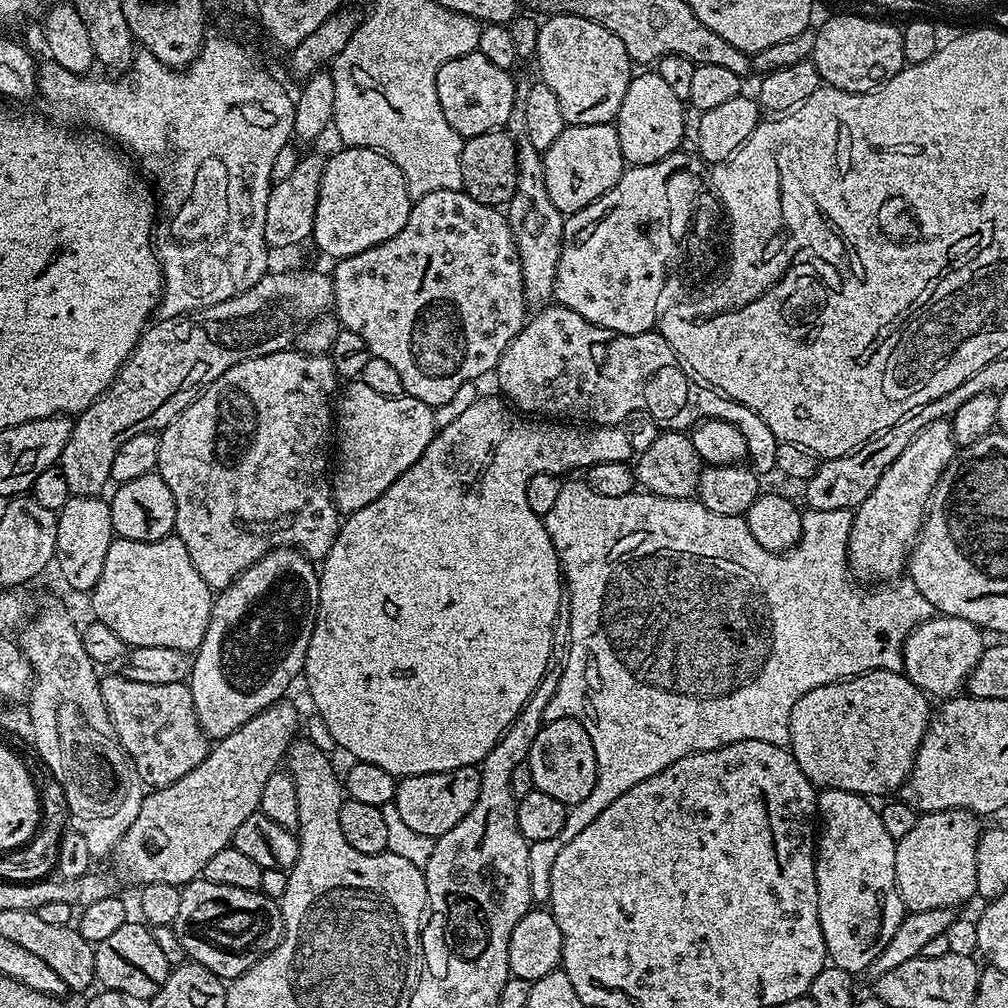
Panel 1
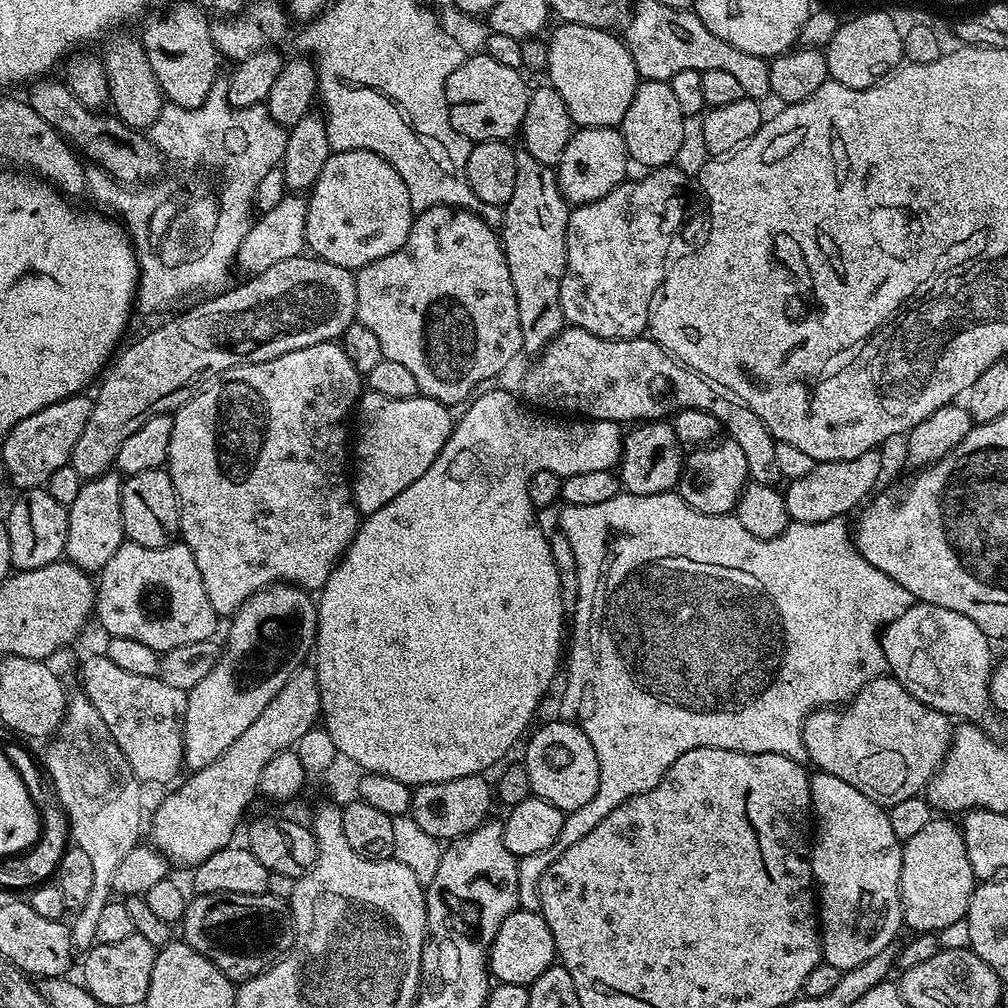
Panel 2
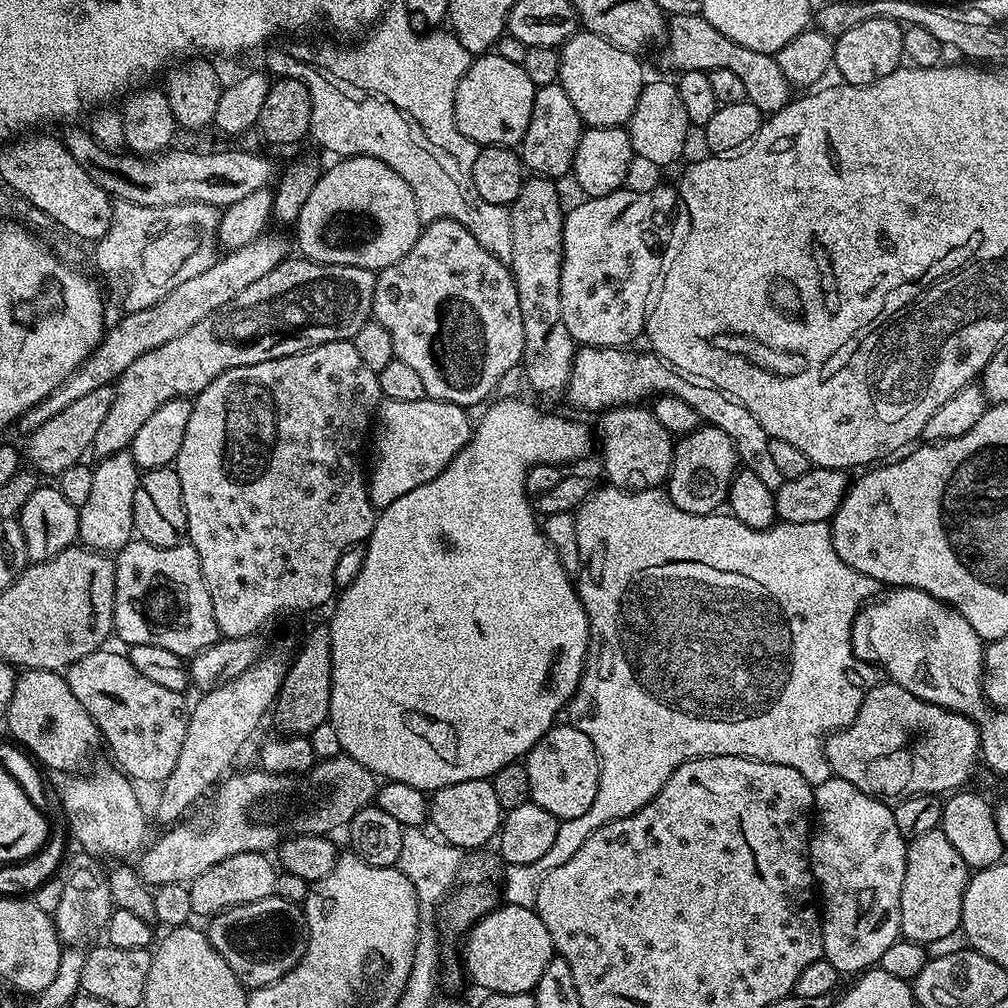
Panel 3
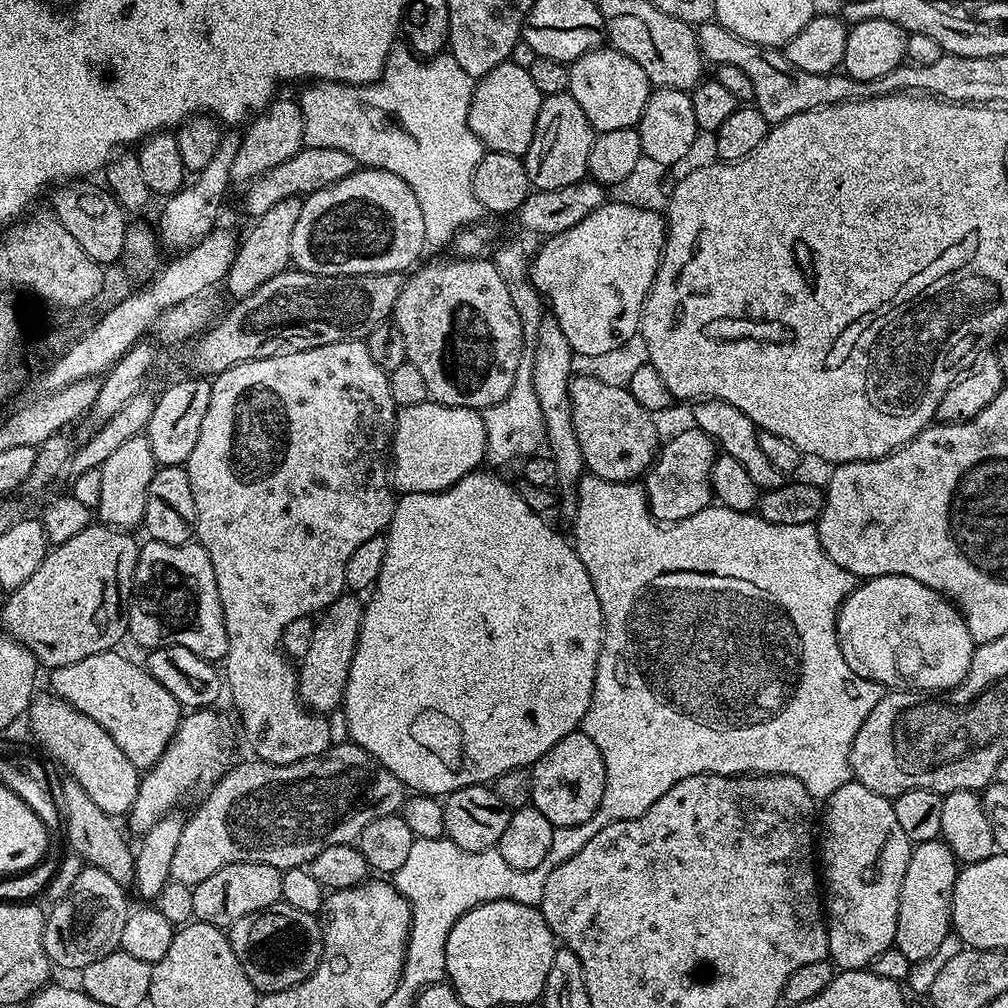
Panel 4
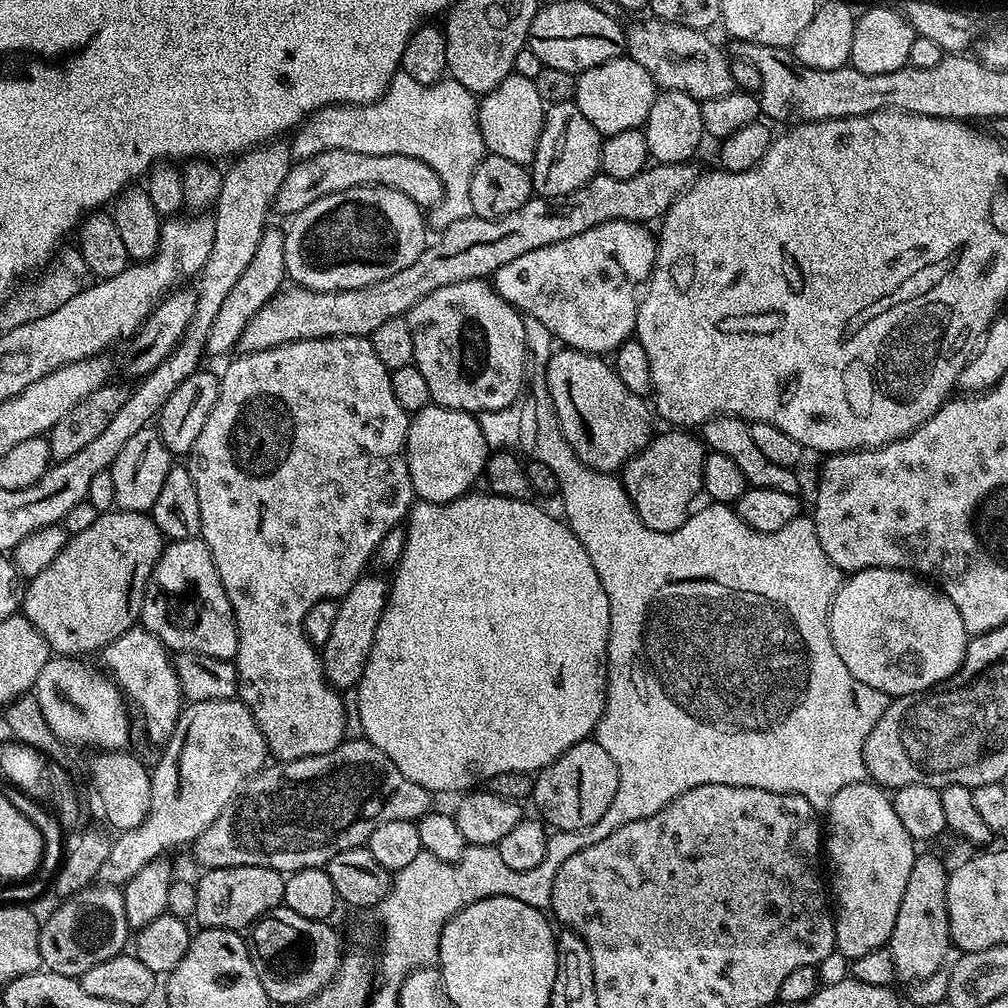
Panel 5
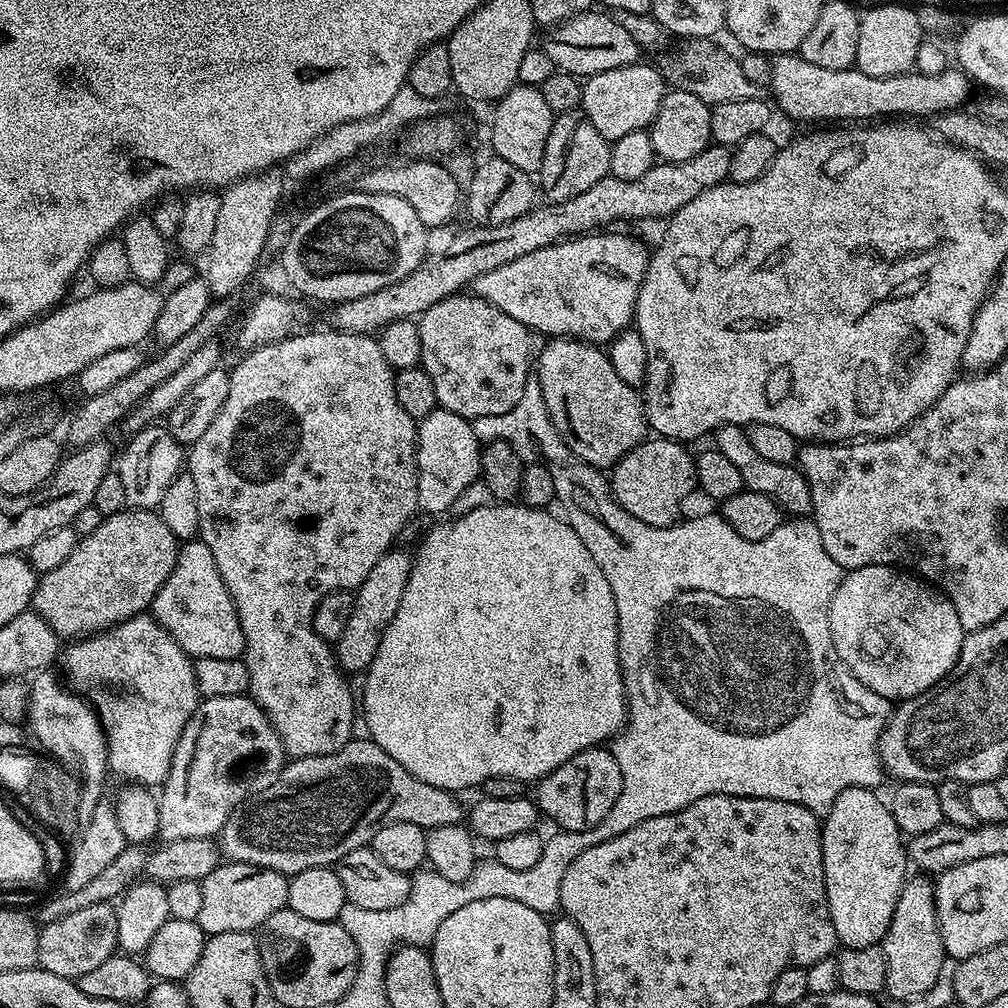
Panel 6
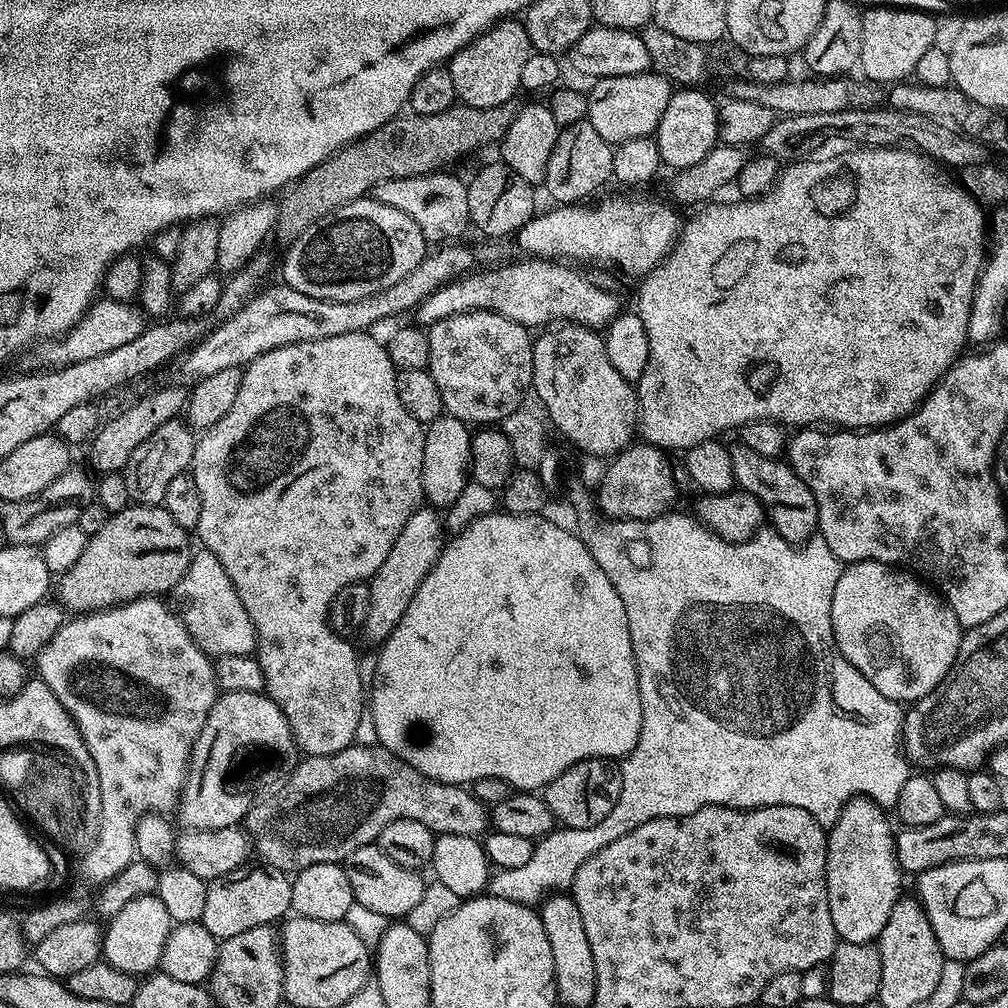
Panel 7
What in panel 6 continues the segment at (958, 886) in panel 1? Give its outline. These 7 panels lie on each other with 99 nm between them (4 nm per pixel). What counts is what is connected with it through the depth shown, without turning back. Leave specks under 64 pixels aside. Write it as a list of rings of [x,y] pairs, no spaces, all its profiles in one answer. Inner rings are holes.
[[[927,875],[914,876],[904,881],[898,906],[894,906],[894,918],[890,918],[890,926],[882,941],[886,954],[884,992],[905,1002],[926,994],[938,982],[938,972],[946,957],[936,917],[936,885]]]

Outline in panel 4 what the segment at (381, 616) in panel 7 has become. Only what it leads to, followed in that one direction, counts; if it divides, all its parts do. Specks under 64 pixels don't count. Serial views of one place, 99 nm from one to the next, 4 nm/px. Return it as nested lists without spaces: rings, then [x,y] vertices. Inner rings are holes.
[[[345,594],[338,597],[329,608],[325,608],[319,619],[316,620],[314,638],[310,640],[310,650],[298,661],[298,679],[300,681],[300,701],[305,708],[321,714],[332,714],[332,711],[341,707],[346,690],[346,682],[350,678],[350,662],[354,662],[354,650],[358,646],[358,634],[364,621],[364,604],[356,596]]]

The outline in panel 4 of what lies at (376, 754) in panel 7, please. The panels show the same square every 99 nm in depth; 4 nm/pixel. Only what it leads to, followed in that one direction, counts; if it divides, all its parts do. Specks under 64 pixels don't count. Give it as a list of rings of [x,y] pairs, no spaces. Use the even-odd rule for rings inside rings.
[[[351,742],[343,743],[333,743],[321,756],[293,764],[268,764],[255,758],[248,758],[245,764],[233,763],[199,801],[196,813],[185,819],[182,838],[178,838],[174,859],[170,862],[171,879],[175,883],[177,880],[180,886],[195,886],[206,882],[206,878],[222,870],[222,866],[238,862],[258,862],[281,870],[303,868],[330,846],[359,841],[362,830],[366,830],[374,818],[397,815],[406,799],[404,784],[366,750]]]

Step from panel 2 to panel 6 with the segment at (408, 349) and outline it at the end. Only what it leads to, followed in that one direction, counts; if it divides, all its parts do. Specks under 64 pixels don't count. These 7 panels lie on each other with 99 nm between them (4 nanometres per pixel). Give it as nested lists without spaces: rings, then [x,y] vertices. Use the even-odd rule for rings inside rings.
[[[475,294],[447,296],[423,312],[418,323],[422,334],[420,364],[434,382],[439,407],[474,421],[479,416],[506,414],[522,398],[533,355],[528,345],[530,329],[525,324]]]

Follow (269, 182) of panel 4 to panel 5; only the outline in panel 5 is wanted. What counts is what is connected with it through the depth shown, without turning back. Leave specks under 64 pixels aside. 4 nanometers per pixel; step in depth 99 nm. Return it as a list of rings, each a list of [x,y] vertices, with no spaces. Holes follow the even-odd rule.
[[[324,148],[322,154],[314,154],[314,158],[293,163],[290,174],[286,174],[286,182],[278,186],[274,208],[285,218],[291,218],[310,206],[310,202],[318,202],[318,198],[351,188],[393,188],[406,194],[406,198],[424,210],[435,208],[444,196],[444,187],[438,174],[434,174],[434,170],[418,158],[410,158],[406,154],[358,154],[358,150]]]

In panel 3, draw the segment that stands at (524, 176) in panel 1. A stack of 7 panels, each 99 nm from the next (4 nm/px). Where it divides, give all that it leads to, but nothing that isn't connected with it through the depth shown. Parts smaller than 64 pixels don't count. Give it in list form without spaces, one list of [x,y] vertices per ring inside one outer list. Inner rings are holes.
[[[532,176],[525,179],[518,198],[509,207],[511,230],[513,231],[510,271],[515,288],[518,290],[518,302],[523,316],[523,354],[522,370],[525,381],[536,390],[560,390],[567,387],[572,372],[572,360],[576,343],[566,324],[562,322],[561,312],[561,258],[563,256],[563,217],[564,208],[560,206],[555,184],[547,177]]]

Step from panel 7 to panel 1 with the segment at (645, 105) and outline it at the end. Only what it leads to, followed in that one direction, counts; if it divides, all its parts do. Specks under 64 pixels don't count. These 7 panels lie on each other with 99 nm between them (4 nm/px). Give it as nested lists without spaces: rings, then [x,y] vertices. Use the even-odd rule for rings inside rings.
[[[552,14],[541,23],[534,64],[540,67],[542,83],[554,90],[565,125],[612,124],[622,106],[622,98],[626,98],[626,86],[630,86],[634,75],[634,65],[626,54],[626,46],[622,46],[606,26],[571,14]]]

